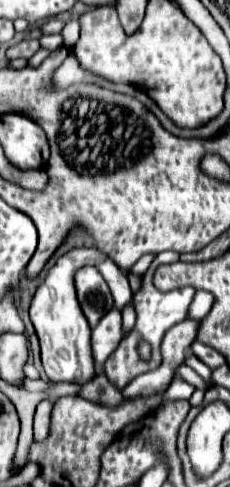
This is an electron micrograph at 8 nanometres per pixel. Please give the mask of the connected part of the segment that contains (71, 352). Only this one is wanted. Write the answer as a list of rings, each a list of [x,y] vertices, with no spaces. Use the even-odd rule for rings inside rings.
[[[75,248],[57,260],[57,264],[49,270],[47,278],[43,280],[43,284],[37,288],[37,292],[31,300],[31,306],[29,306],[29,316],[35,326],[39,344],[41,344],[41,362],[43,362],[45,374],[49,376],[51,382],[61,380],[61,382],[85,384],[95,378],[93,352],[91,352],[91,328],[79,308],[75,284],[73,284],[75,272],[83,266],[95,266],[103,274],[105,282],[111,288],[111,294],[115,296],[115,304],[119,310],[123,310],[123,306],[127,306],[133,298],[127,274],[123,274],[121,268],[109,256],[105,256],[101,250]]]

